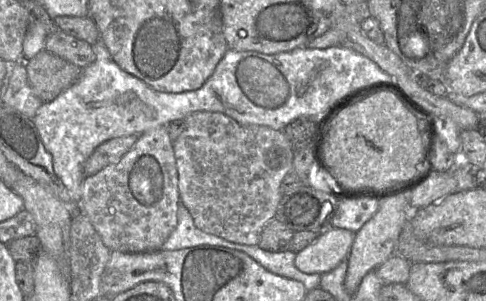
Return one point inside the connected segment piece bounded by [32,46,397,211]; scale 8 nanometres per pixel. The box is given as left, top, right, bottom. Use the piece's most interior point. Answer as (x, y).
(253, 88)

